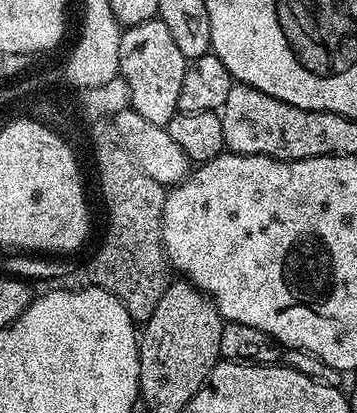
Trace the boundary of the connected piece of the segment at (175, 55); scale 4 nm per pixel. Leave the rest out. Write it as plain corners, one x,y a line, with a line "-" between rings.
159,18
125,27
120,33
120,76
128,83
128,96
132,99
131,111
142,114
146,122
168,125
170,118
178,111
178,93
182,90
182,78
186,78
189,63
182,50
178,50
170,30
166,30

